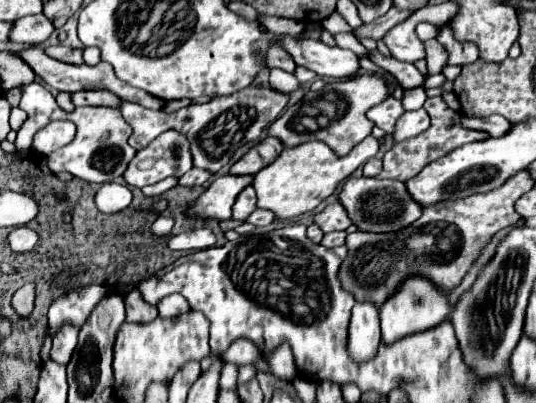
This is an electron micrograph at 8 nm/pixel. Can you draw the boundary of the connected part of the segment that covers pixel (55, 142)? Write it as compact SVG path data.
M51 121L43 129L39 129L33 137L33 149L49 155L51 151L71 143L75 137L75 125L71 121Z

